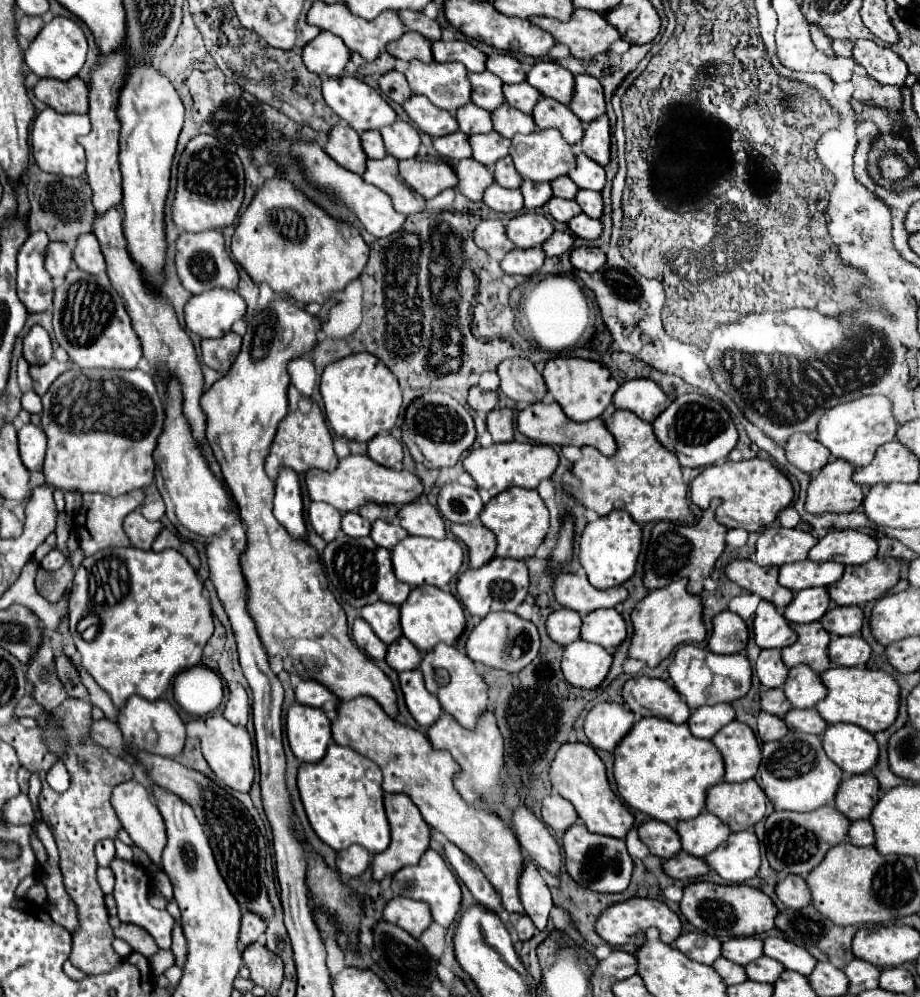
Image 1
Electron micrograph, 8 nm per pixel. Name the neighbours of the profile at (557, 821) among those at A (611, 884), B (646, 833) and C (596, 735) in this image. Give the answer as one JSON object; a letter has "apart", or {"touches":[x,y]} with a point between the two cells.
{"A":{"touches":[570,827]},"B":"apart","C":"apart"}

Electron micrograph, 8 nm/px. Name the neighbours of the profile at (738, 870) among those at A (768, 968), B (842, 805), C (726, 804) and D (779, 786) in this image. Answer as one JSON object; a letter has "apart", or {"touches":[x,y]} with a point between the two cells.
{"A":"apart","B":"apart","C":{"touches":[742,829]},"D":"apart"}

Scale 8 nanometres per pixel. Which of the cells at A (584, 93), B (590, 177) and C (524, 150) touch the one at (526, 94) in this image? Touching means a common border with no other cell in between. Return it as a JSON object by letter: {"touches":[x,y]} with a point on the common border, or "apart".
{"A":"apart","B":"apart","C":"apart"}

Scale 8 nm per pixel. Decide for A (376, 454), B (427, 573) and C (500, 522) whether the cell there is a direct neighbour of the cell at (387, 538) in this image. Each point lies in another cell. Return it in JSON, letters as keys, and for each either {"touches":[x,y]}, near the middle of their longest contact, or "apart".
{"A":"apart","B":{"touches":[398,542]},"C":"apart"}

